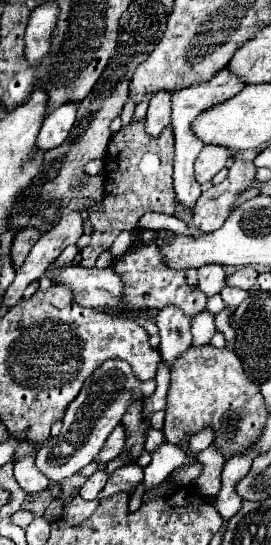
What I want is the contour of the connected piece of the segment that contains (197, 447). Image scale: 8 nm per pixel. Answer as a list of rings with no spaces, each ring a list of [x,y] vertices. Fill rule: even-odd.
[[[204,427],[202,431],[198,431],[198,433],[192,435],[192,451],[202,451],[212,441],[214,441],[214,429],[212,427]]]

